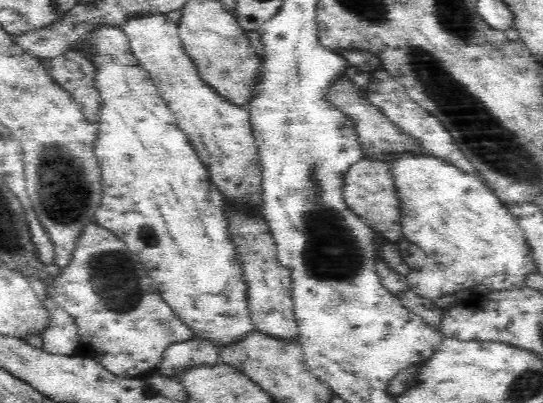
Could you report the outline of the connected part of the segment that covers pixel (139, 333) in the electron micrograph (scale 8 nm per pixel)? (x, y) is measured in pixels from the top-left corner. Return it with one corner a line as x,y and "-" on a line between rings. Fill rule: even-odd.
95,222
88,224
82,232
80,244
78,244
78,248
74,250
70,264
62,267
62,273
59,276
54,278
47,277
45,279
48,298
51,299
51,302
58,308
70,313
78,325
79,334
81,336
81,346
78,348
76,354
78,356
83,356
84,358
91,358
94,362
97,362
108,372
111,372
116,376
126,378
149,377
150,375
155,374
158,371
158,368
161,367
162,362
165,360
166,352
169,351
171,346
192,340
191,332
177,319
177,316
173,314
170,306
168,306
168,304
164,302
164,299
159,295
157,289
154,287
152,278
144,271
138,257
133,252
130,252
128,247
113,232
110,232
107,228
102,228

